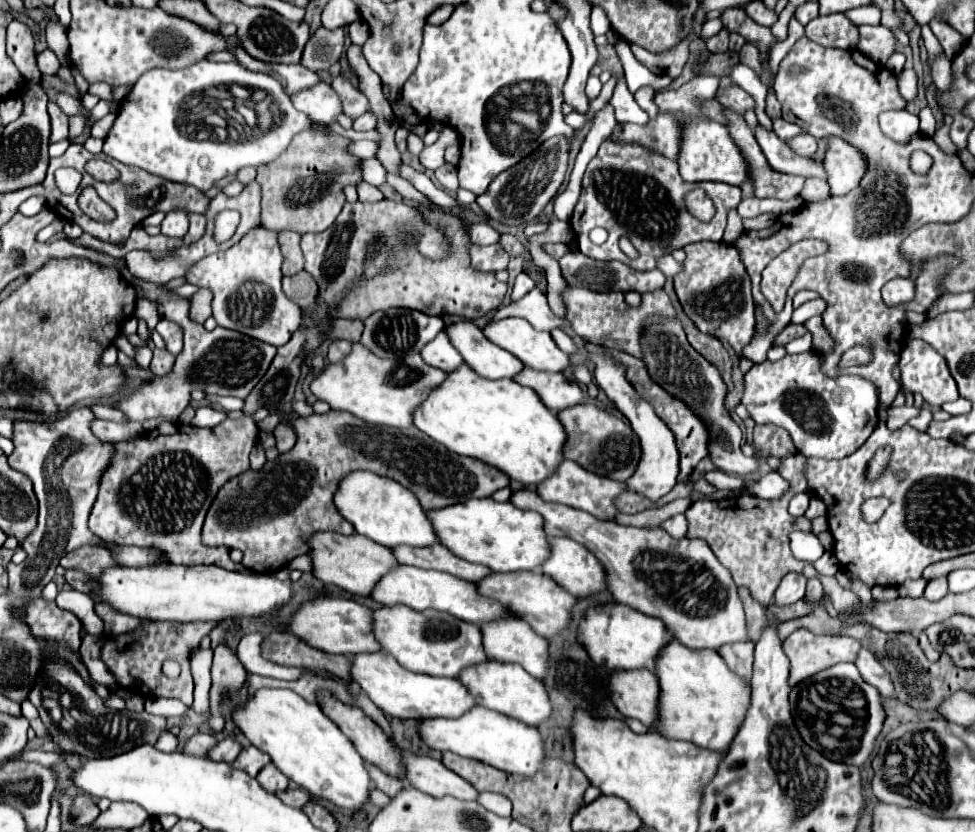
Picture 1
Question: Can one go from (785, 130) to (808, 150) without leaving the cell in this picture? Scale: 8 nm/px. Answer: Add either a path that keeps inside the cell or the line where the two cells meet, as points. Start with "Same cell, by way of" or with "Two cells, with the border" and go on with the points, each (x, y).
Two cells, with the border (788, 144), (788, 141), (790, 141), (790, 139), (793, 139), (796, 135), (799, 135), (803, 132)

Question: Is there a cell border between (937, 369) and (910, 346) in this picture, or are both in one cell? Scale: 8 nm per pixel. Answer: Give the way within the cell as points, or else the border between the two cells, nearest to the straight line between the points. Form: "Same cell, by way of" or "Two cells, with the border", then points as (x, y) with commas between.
Same cell, by way of (933, 363), (925, 360)

